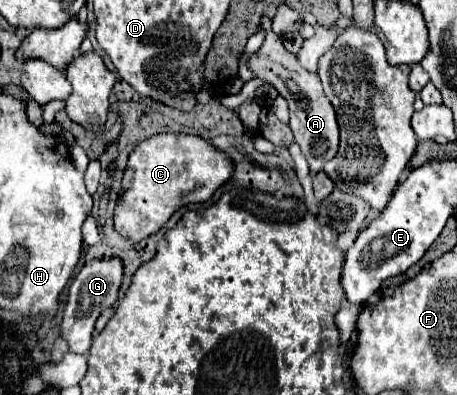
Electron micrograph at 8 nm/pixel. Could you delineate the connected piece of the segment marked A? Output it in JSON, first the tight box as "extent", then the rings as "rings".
{"extent":[248,18,338,173],"rings":[[[262,18],[260,27],[266,31],[266,38],[260,51],[248,59],[248,65],[256,77],[272,83],[276,87],[276,91],[288,101],[290,127],[294,131],[294,139],[300,145],[300,149],[310,165],[310,173],[318,173],[324,167],[324,163],[328,163],[336,155],[336,149],[338,149],[336,113],[332,109],[332,103],[328,101],[328,97],[322,91],[318,75],[300,67],[296,57],[284,49],[282,39],[272,31],[270,19]]]}

